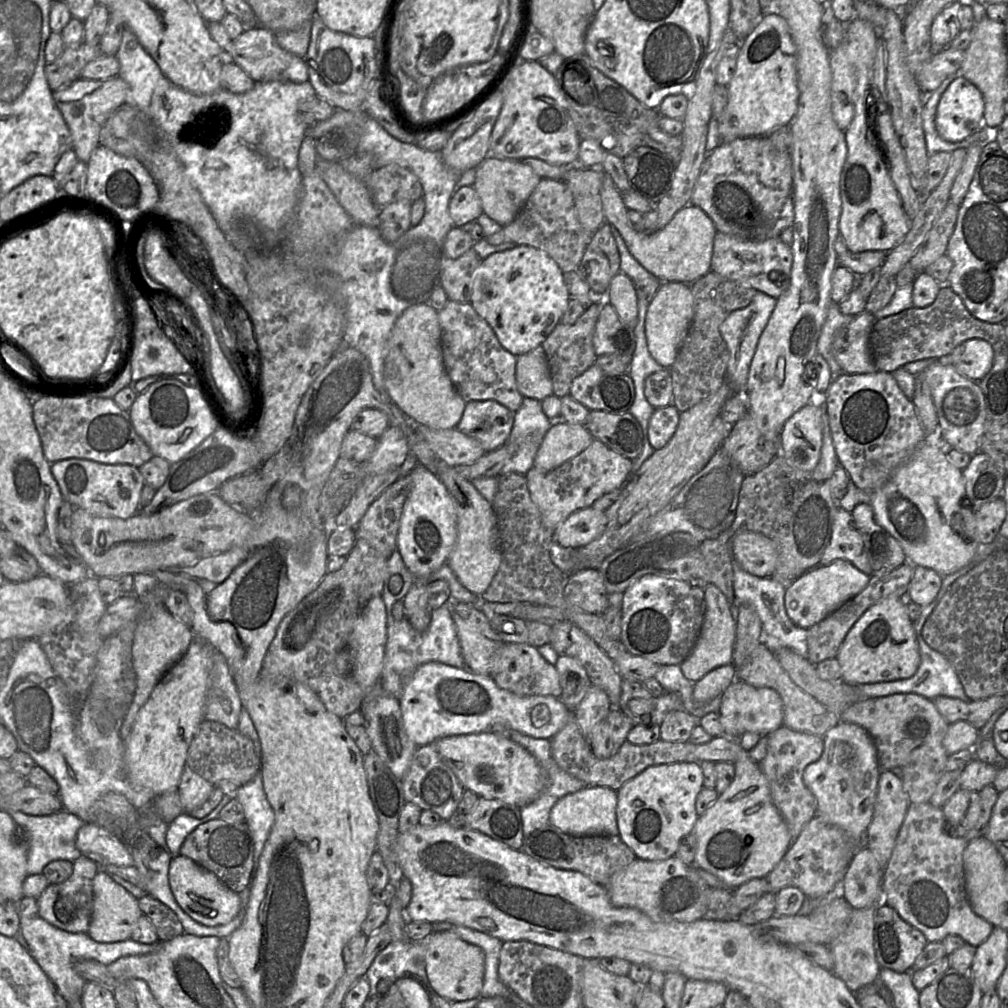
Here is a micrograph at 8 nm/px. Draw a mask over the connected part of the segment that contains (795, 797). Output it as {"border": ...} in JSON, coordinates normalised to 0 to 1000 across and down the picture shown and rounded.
{"border":[[[780,719],[757,730],[761,731],[761,745],[752,759],[761,772],[766,795],[780,815],[787,836],[798,819],[811,808],[810,792],[799,779],[797,766],[802,758],[814,751],[817,743],[816,731],[790,725]]]}

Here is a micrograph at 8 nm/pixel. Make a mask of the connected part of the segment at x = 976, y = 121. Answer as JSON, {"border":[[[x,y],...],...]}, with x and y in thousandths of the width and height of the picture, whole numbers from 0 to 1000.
{"border":[[[952,73],[933,97],[928,117],[929,128],[936,138],[952,141],[976,126],[976,110],[973,90]]]}

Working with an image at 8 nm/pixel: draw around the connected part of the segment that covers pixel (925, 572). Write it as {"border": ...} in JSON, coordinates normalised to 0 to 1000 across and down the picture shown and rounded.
{"border":[[[909,562],[901,581],[900,595],[913,602],[923,599],[932,588],[935,571],[929,566],[915,562]]]}

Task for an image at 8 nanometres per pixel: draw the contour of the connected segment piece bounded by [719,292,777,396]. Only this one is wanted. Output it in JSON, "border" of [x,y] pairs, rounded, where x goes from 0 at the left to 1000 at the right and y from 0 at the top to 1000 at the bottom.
{"border":[[[751,290],[741,305],[725,310],[713,324],[715,333],[723,348],[720,380],[723,382],[727,391],[737,391],[739,393],[744,361],[749,351],[755,330],[766,313],[770,301],[770,296],[757,290]]]}

